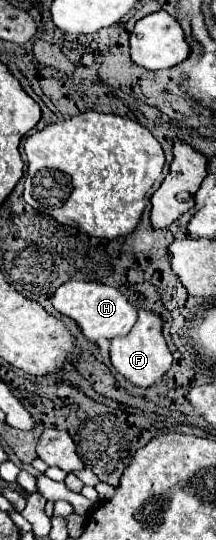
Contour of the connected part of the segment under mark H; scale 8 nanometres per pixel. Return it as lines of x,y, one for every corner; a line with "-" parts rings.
71,279
55,291
55,295
51,297
51,303
59,313
75,319
79,323
83,335
89,341
123,337
133,329
133,325
137,321
137,307
133,303
129,303
129,299
117,287
95,283
95,281

